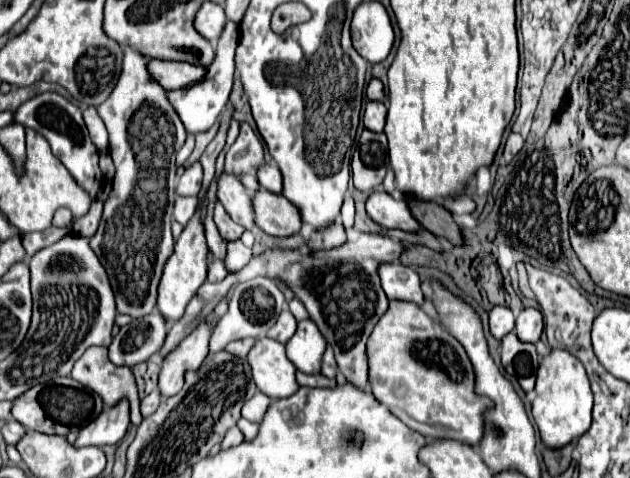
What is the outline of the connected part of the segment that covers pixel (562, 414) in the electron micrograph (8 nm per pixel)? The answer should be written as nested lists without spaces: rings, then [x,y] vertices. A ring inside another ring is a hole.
[[[551,350],[551,354],[545,356],[539,364],[535,392],[539,396],[533,400],[531,414],[539,428],[541,440],[547,448],[559,450],[589,430],[593,392],[591,392],[589,378],[585,374],[583,364],[573,354],[569,354],[565,350]]]

